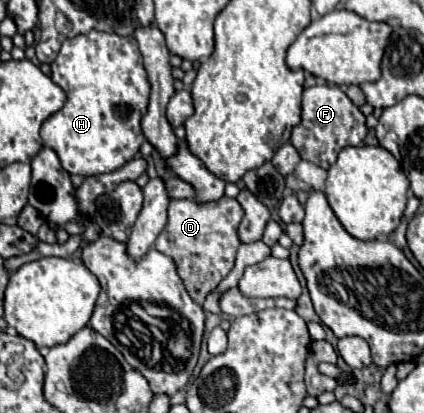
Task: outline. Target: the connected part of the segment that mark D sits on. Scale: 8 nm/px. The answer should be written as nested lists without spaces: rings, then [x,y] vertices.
[[[221,197],[219,203],[199,203],[195,199],[173,199],[169,205],[169,223],[155,241],[155,249],[169,255],[179,269],[189,295],[195,303],[203,303],[207,293],[229,275],[235,265],[235,253],[241,245],[237,227],[243,219],[243,207],[237,199]]]

